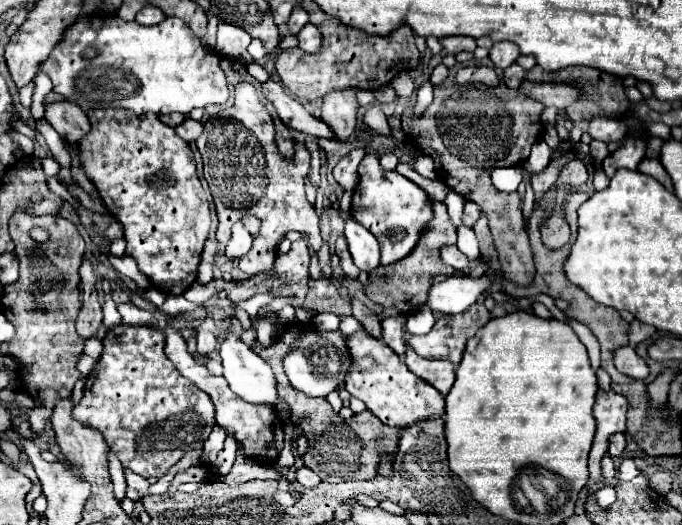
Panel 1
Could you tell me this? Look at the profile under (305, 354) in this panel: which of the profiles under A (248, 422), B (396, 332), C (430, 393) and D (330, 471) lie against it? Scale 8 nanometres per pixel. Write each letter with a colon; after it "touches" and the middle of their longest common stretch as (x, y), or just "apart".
A: apart
B: apart
C: touches (351, 359)
D: touches (289, 381)

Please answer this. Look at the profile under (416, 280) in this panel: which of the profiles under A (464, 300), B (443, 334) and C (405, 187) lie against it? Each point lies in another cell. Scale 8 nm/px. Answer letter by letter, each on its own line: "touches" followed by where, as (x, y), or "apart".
A: touches (426, 294)
B: apart
C: touches (415, 243)

